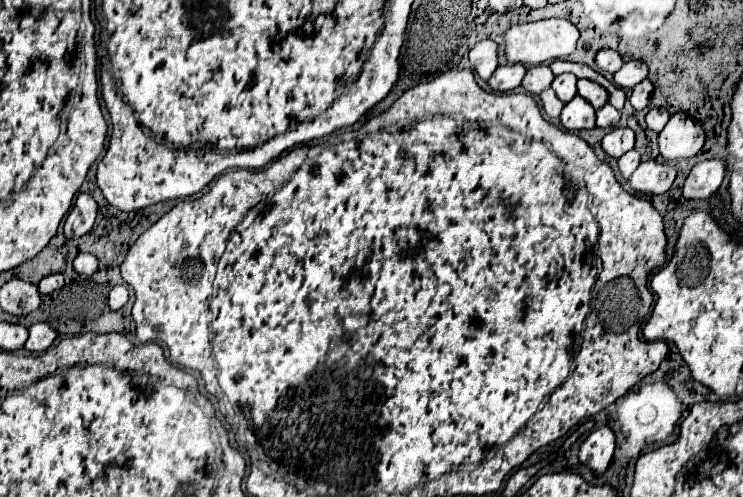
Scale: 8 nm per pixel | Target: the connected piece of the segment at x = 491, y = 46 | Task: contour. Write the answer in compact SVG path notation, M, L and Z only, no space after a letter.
M481 40L469 50L469 62L481 80L487 80L497 68L497 44L493 40Z

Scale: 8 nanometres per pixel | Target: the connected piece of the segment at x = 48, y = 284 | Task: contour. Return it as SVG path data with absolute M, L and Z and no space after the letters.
M49 274L49 276L45 276L45 278L37 284L37 288L39 288L41 294L51 294L53 290L57 290L57 288L61 288L61 286L63 286L63 274Z

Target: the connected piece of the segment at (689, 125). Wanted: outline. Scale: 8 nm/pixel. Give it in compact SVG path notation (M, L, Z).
M677 112L669 118L665 128L659 132L659 152L665 160L679 160L695 156L705 144L705 132L685 112Z

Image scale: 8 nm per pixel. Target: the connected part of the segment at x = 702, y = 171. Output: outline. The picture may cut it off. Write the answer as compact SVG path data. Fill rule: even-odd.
M703 160L703 162L697 162L687 180L685 180L685 186L683 186L683 196L687 200L707 200L711 198L721 182L723 182L723 176L727 172L727 164L723 160Z

